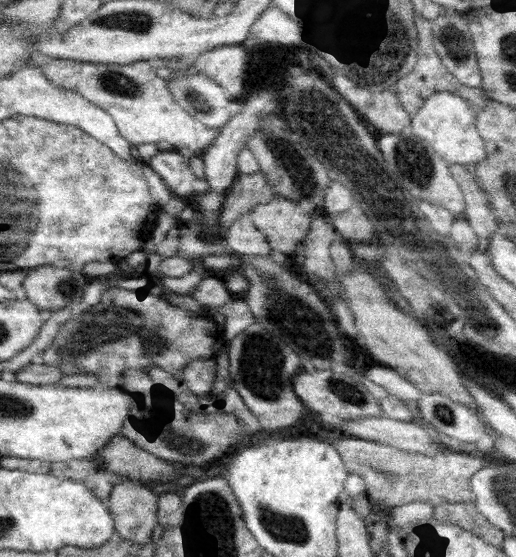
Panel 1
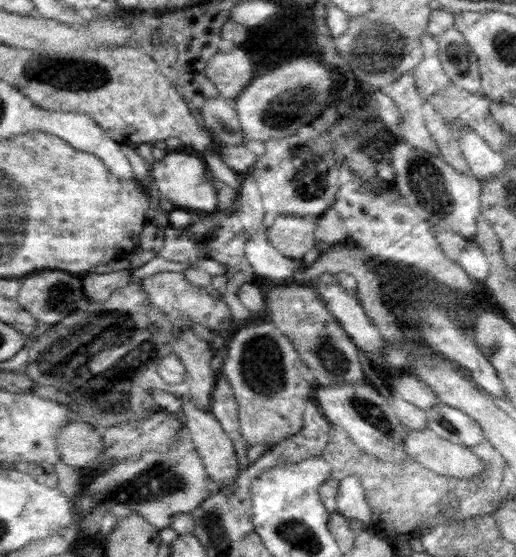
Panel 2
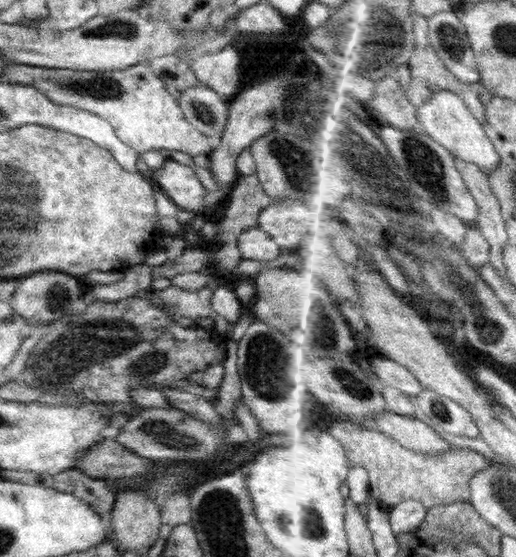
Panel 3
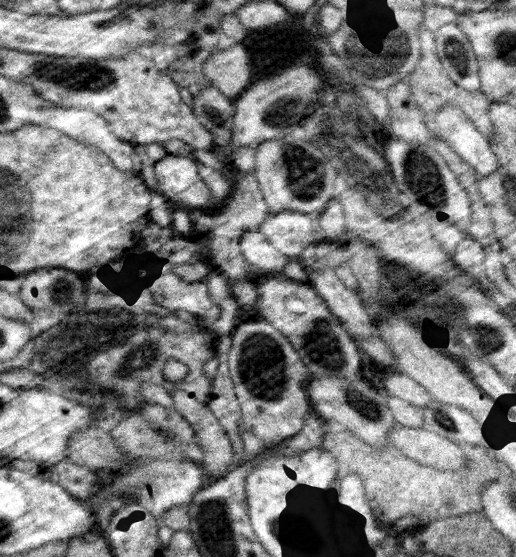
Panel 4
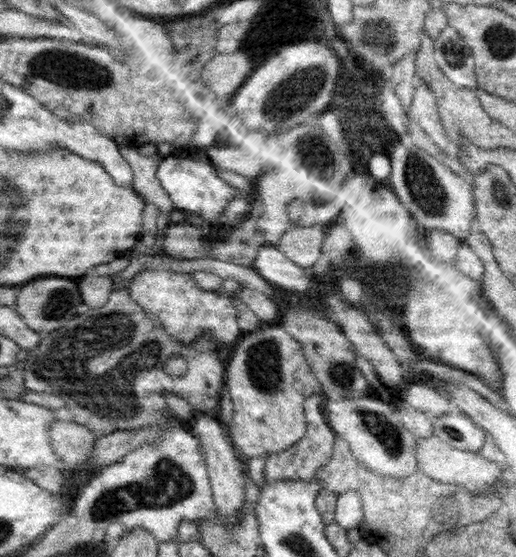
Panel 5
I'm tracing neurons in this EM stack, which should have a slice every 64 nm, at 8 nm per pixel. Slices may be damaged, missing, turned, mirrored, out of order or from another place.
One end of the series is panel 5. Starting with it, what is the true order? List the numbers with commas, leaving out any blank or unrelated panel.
5, 2, 4, 3, 1

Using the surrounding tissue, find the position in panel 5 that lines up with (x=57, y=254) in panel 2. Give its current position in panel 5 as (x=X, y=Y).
(x=58, y=258)

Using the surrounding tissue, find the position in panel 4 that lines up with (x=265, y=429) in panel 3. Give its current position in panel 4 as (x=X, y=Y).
(x=258, y=430)

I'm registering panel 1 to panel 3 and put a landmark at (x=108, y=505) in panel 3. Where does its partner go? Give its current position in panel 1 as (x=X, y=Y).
(x=107, y=500)

